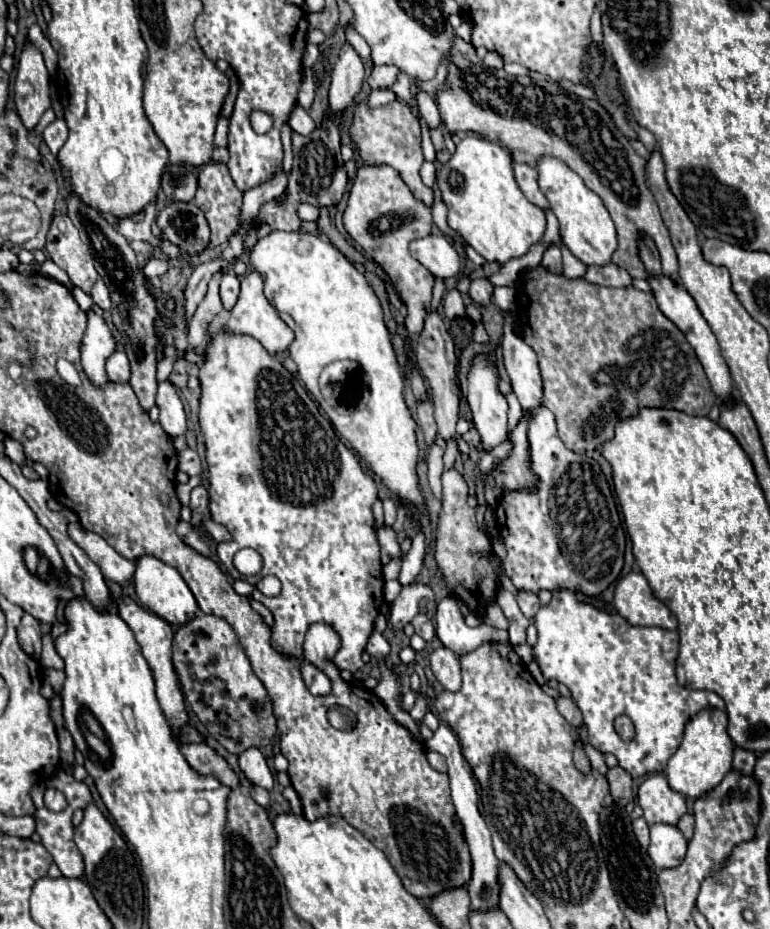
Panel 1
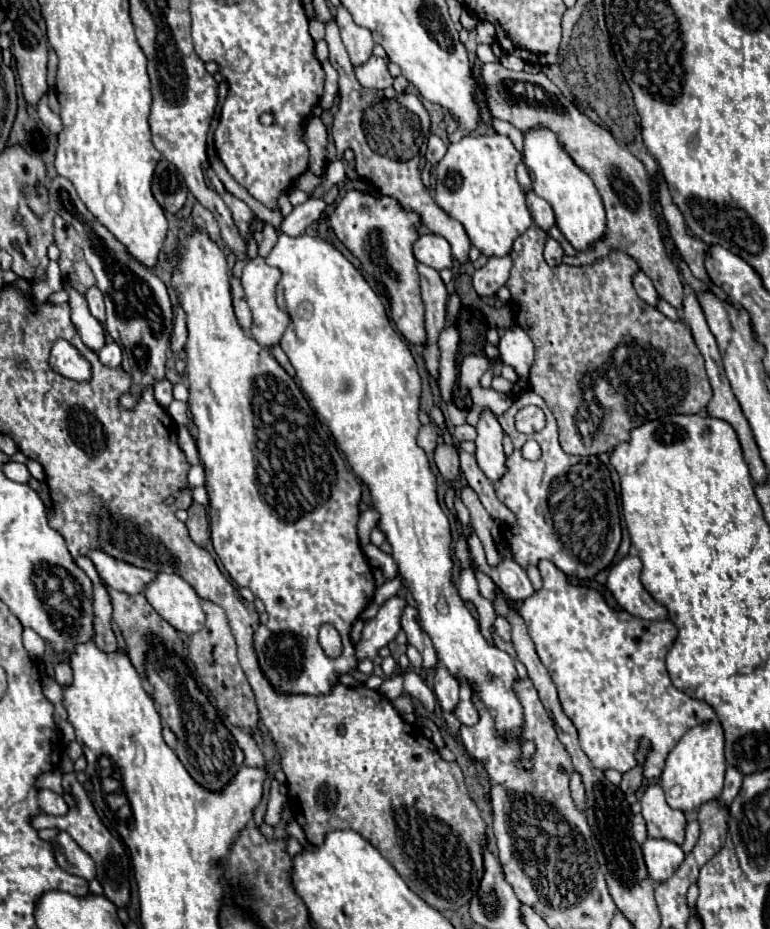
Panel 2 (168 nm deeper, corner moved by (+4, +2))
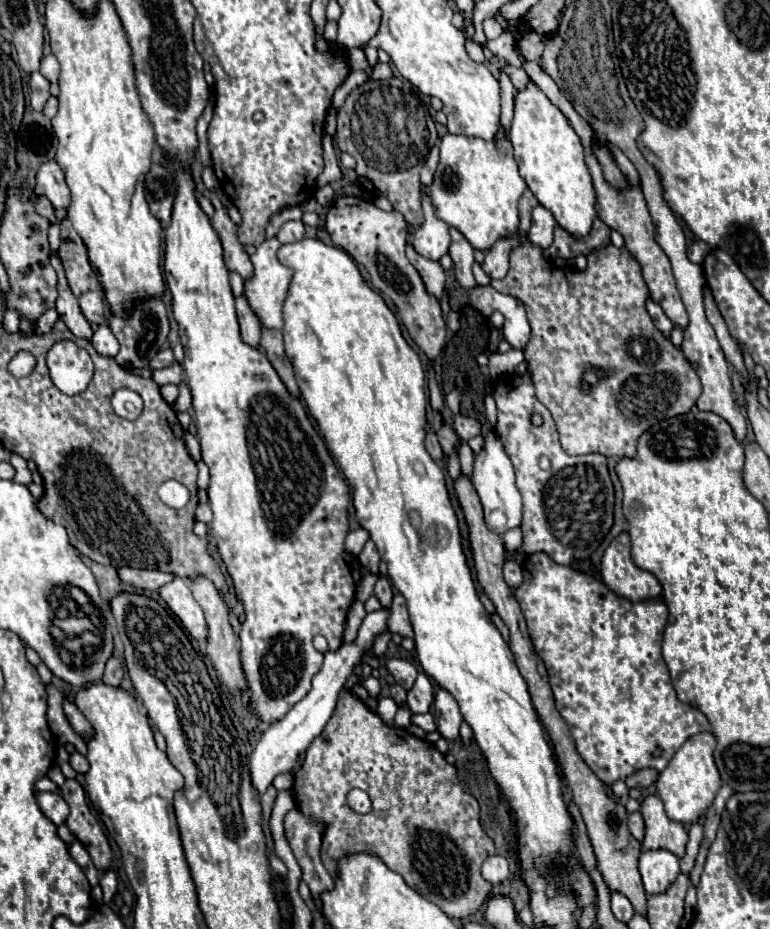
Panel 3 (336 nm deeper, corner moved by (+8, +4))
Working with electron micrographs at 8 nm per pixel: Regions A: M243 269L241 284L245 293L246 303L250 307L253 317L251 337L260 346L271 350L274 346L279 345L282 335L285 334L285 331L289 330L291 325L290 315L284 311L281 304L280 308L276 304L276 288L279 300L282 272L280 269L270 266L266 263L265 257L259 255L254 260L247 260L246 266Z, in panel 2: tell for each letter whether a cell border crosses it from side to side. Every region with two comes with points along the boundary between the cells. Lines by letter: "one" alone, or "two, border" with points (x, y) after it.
A: one

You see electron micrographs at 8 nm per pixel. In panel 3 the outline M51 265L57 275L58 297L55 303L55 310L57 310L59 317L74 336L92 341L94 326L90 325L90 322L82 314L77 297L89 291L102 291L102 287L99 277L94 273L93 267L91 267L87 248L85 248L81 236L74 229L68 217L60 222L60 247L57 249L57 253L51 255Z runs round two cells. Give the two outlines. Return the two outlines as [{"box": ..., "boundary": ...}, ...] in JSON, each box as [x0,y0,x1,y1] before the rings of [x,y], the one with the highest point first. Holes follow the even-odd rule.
[{"box":[57,218,102,296],"boundary":[[[69,218],[60,222],[60,247],[57,249],[65,277],[74,296],[85,292],[102,291],[99,277],[88,259],[87,248]]]},{"box":[51,253,94,341],"boundary":[[[57,253],[51,255],[51,265],[57,275],[58,297],[55,303],[55,310],[57,310],[59,317],[74,336],[92,341],[94,326],[90,325],[90,322],[82,314],[82,309],[80,309],[77,297],[74,296],[67,282],[64,267]]]}]

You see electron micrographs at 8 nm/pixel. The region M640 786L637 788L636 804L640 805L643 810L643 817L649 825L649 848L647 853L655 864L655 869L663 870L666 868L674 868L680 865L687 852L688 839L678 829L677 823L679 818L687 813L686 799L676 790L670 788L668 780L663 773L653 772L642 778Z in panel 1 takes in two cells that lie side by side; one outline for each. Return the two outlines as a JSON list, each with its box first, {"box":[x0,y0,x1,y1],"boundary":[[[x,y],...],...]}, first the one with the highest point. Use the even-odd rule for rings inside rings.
[{"box":[635,772,687,825],"boundary":[[[653,772],[642,779],[635,802],[641,806],[648,825],[677,825],[679,818],[687,813],[685,796],[670,788],[663,773]]]},{"box":[647,823,688,870],"boundary":[[[657,823],[649,825],[649,848],[647,853],[655,869],[663,870],[680,865],[687,852],[688,839],[678,825]]]}]

